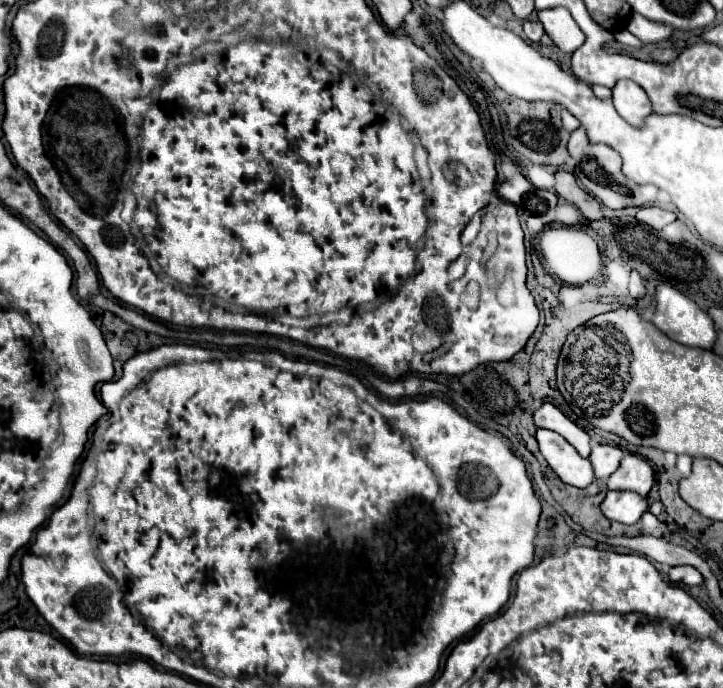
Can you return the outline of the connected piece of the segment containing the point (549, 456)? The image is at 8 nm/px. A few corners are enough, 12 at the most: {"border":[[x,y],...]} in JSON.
{"border":[[538,430],[548,466],[562,482],[586,488],[594,480],[590,460],[580,458],[560,434]]}

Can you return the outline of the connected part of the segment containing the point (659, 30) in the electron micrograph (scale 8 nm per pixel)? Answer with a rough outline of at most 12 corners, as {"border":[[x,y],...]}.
{"border":[[636,12],[626,30],[636,38],[670,38],[672,28]]}

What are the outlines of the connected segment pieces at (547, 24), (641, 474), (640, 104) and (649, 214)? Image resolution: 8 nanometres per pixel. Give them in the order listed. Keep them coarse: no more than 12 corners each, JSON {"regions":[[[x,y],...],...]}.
{"regions":[[[566,8],[538,12],[562,52],[574,52],[584,33]],[[626,452],[608,478],[610,490],[646,496],[654,470],[646,458]],[[620,80],[614,106],[628,124],[652,114],[648,94],[636,82]],[[658,206],[640,208],[636,218],[642,224],[662,230],[676,220],[676,214]]]}

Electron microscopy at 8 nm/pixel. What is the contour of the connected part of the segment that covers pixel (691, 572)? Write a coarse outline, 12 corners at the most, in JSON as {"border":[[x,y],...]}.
{"border":[[672,566],[668,576],[676,584],[702,584],[694,566]]}

